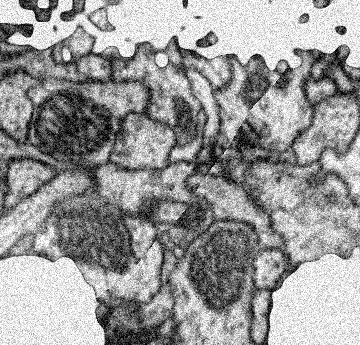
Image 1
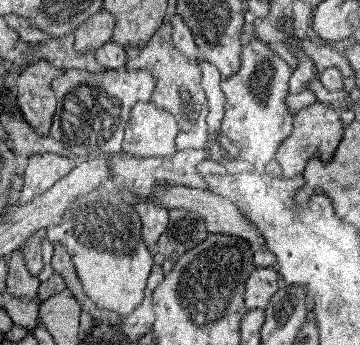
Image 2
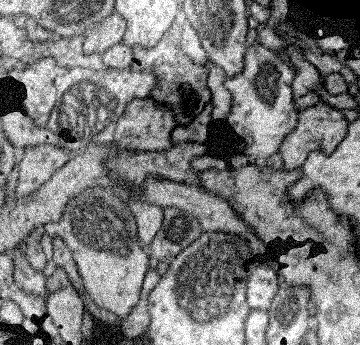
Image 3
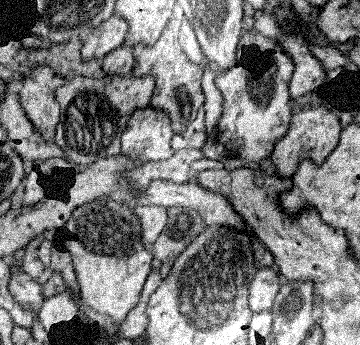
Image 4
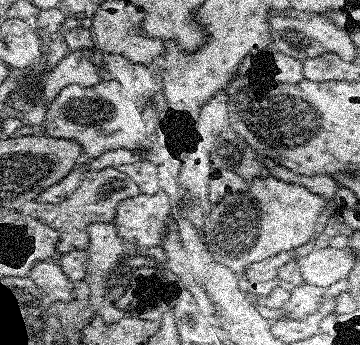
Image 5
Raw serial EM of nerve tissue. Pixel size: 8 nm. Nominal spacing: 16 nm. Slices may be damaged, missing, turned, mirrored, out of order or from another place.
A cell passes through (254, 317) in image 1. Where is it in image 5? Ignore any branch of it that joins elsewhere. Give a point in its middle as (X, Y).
(326, 68)

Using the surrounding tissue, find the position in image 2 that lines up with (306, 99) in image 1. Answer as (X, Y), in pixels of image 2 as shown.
(285, 110)

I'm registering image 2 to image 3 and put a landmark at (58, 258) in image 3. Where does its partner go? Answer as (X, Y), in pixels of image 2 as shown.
(56, 261)

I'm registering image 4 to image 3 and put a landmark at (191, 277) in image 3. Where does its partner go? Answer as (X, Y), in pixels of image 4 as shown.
(193, 281)

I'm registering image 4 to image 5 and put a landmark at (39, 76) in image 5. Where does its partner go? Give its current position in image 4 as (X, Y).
(307, 36)

